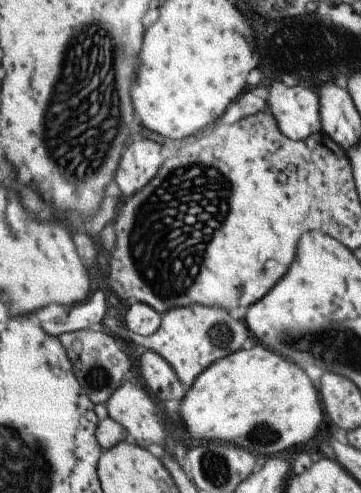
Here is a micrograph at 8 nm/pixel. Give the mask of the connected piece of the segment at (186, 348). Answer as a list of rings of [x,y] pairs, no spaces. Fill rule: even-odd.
[[[194,304],[165,312],[158,333],[154,333],[154,337],[140,337],[140,345],[162,354],[177,371],[188,391],[205,369],[240,351],[248,339],[253,339],[253,336],[244,320],[232,319],[228,310],[222,308]]]

